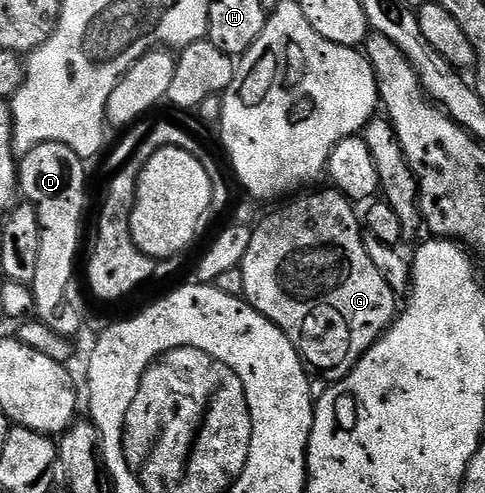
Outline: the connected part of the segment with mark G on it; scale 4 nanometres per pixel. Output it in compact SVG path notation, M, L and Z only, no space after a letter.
M337 189L329 190L314 191L311 195L306 195L303 199L298 199L295 203L290 203L287 207L282 207L279 211L272 212L267 219L260 220L258 228L255 226L250 232L248 253L244 253L241 269L244 273L244 298L246 302L255 307L265 319L275 323L283 331L288 337L288 341L292 341L292 345L298 351L303 364L313 374L315 371L320 378L326 379L325 381L337 381L347 375L358 364L360 357L364 357L364 353L368 353L368 349L372 344L394 322L396 318L396 307L394 311L396 292L388 285L388 281L384 281L384 277L380 277L380 269L376 269L376 265L372 265L372 257L368 257L368 249L364 249L364 241L362 240L364 227L360 222L359 212L358 215L354 212L355 204L347 199L341 191Z

